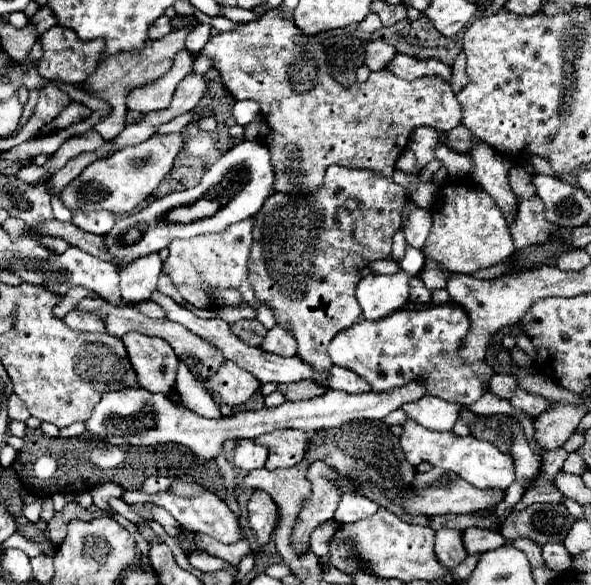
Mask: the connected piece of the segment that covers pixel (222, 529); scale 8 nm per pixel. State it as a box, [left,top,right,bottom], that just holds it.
[122,491,247,543]

